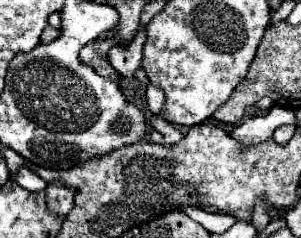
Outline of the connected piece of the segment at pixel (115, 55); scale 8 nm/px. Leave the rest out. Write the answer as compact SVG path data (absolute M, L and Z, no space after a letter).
M142 28L126 48L120 48L120 46L110 48L110 64L124 76L124 80L132 82L136 68L140 68L144 42L146 42L146 30Z

